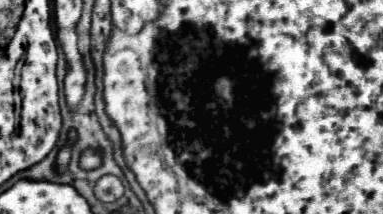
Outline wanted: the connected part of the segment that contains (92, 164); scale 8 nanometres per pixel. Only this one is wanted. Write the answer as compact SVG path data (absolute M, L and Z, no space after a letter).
M87 150L83 156L81 156L81 168L85 170L91 170L91 168L97 168L101 164L101 154L93 152L93 150Z

